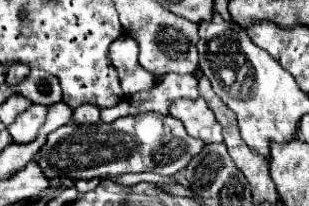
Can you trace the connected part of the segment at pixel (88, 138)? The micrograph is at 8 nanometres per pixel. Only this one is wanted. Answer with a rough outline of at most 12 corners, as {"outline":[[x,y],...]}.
{"outline":[[177,118],[65,124],[35,160],[49,180],[171,176],[201,152]]}

